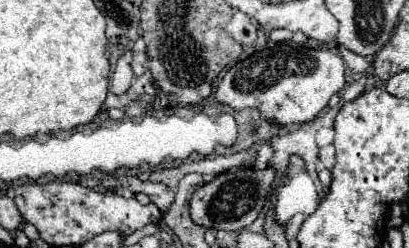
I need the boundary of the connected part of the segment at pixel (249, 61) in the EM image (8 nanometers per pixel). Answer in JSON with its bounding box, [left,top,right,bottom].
[216,42,346,126]

